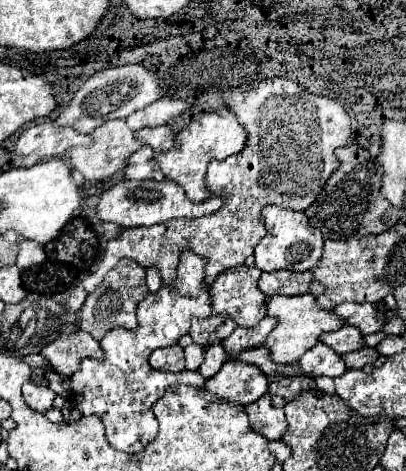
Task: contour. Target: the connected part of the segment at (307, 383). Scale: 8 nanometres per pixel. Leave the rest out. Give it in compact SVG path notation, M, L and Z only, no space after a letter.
M295 375L295 377L279 377L269 385L271 393L271 403L273 407L285 407L289 405L297 395L301 395L307 389L313 389L315 381L305 377L305 375Z

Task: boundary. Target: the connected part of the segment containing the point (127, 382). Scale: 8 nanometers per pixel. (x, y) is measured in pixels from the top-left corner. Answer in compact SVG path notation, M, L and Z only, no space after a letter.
M183 251L179 267L177 267L177 287L161 287L155 295L147 295L139 305L137 305L137 321L139 327L129 331L129 329L111 329L105 333L105 337L101 339L101 349L103 349L103 359L81 359L79 369L69 377L71 381L71 397L69 401L75 403L75 409L81 411L81 415L97 415L103 425L105 425L105 435L107 441L113 449L117 451L125 451L125 453L139 453L145 449L145 445L149 445L155 437L157 437L157 421L153 415L153 405L157 403L157 399L161 399L161 395L165 391L169 391L175 385L193 385L193 387L201 387L205 383L205 377L201 377L199 373L191 373L191 371L181 371L177 375L169 375L169 373L157 373L149 367L149 355L157 349L157 347L171 347L177 345L177 341L189 333L189 321L191 317L203 319L209 317L209 293L203 285L203 267L205 267L205 259L193 255L191 251Z

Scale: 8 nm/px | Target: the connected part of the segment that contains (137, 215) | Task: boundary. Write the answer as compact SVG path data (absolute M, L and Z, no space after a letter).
M119 181L99 195L97 217L101 221L111 221L119 227L151 227L171 219L197 219L215 213L221 207L221 199L211 197L201 203L189 201L185 191L173 181Z

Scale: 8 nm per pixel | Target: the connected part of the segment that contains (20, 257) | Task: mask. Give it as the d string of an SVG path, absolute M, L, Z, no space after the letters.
M19 241L17 259L15 259L15 265L17 265L19 269L33 267L33 265L37 265L37 263L41 263L41 261L45 261L43 245L33 243L33 241Z

